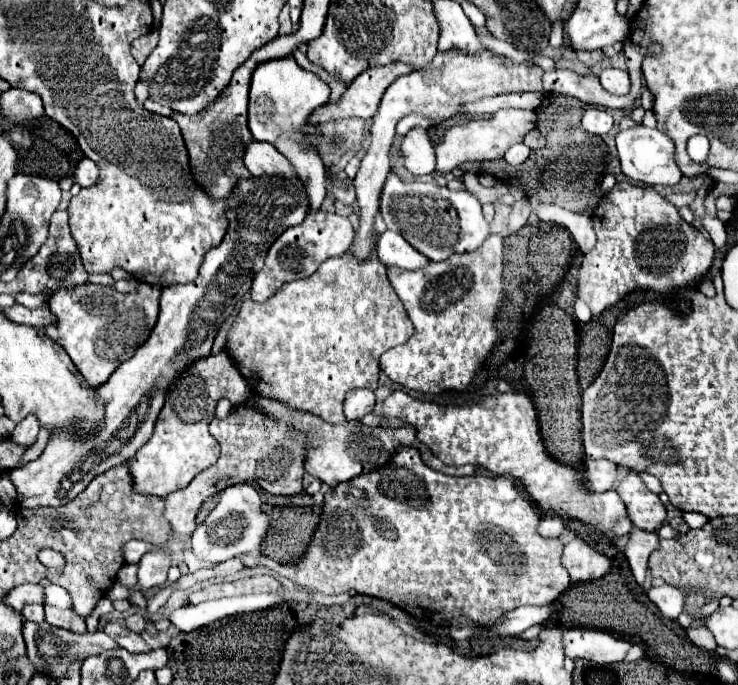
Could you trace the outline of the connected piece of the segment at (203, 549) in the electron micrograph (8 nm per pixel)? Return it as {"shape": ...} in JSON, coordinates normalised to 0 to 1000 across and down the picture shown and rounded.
{"shape":[[[317,707],[298,718],[298,733],[279,753],[274,765],[266,768],[260,780],[260,803],[271,818],[279,820],[306,820],[317,812],[336,809],[350,803],[358,794],[358,782],[363,780],[366,756],[355,745],[355,727],[341,707]]]}

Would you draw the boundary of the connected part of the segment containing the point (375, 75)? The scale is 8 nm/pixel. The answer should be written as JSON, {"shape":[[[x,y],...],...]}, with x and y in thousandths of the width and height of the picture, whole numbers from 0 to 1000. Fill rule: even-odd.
{"shape":[[[531,91],[526,96],[499,99],[499,105],[491,105],[466,134],[458,152],[442,152],[439,158],[428,161],[425,169],[420,169],[423,181],[436,181],[455,172],[472,172],[472,169],[488,169],[488,172],[504,172],[512,161],[512,152],[523,134],[523,128],[542,111],[558,105],[561,99],[553,93]]]}

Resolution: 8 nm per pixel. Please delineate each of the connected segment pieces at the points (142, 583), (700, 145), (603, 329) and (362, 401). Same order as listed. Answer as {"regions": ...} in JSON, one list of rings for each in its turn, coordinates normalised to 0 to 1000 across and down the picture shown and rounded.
{"regions":[[[[206,803],[192,812],[187,820],[187,855],[190,864],[201,864],[206,858],[214,858],[225,847],[225,835],[230,829],[230,812],[220,803]]],[[[951,196],[938,199],[932,204],[932,228],[940,236],[957,236],[957,231],[959,231],[959,201],[951,199]]],[[[818,455],[786,476],[783,502],[783,555],[789,566],[797,566],[808,555],[829,499],[829,479],[835,473],[835,455]]],[[[485,566],[469,575],[466,604],[472,613],[491,613],[507,596],[507,572],[496,566]]]]}

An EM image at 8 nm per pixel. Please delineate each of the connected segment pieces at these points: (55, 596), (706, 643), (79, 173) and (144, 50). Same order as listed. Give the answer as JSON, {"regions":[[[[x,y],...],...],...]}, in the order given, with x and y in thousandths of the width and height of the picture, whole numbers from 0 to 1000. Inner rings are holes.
{"regions":[[[[62,855],[62,879],[76,885],[76,888],[84,888],[84,891],[95,891],[98,888],[98,873],[92,870],[92,861],[81,858],[81,855]]],[[[949,914],[949,917],[935,917],[935,920],[932,920],[932,931],[935,931],[946,946],[970,949],[970,934],[967,934],[967,928],[959,923],[959,917],[954,917],[954,914]]],[[[114,231],[114,234],[106,239],[103,251],[100,251],[100,266],[106,266],[111,274],[130,269],[130,266],[133,266],[133,245],[130,245],[130,239],[127,239],[125,234]]],[[[203,44],[201,50],[184,55],[179,61],[179,82],[182,82],[182,88],[192,96],[195,88],[201,85],[201,79],[209,73],[211,64],[214,64],[214,44]]]]}

